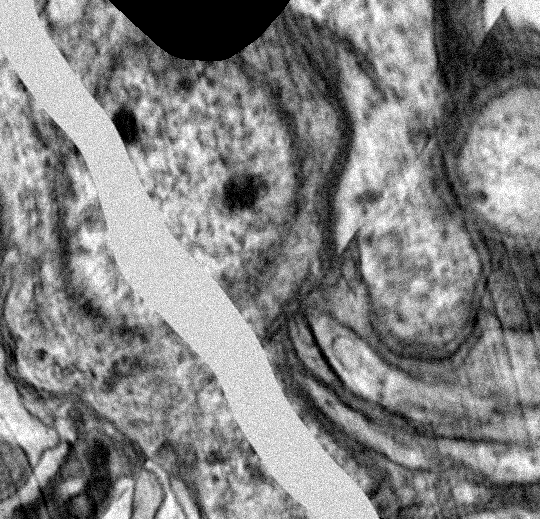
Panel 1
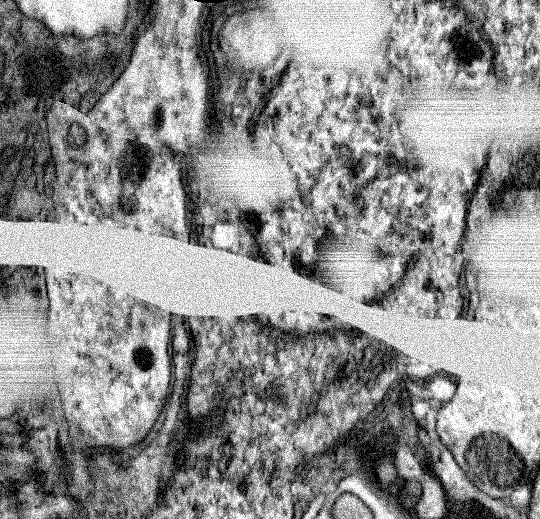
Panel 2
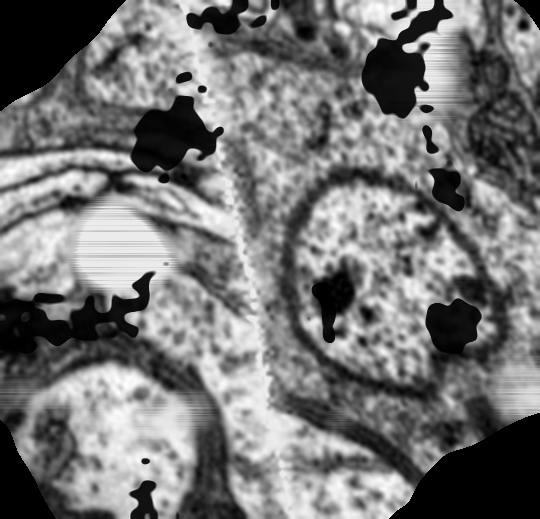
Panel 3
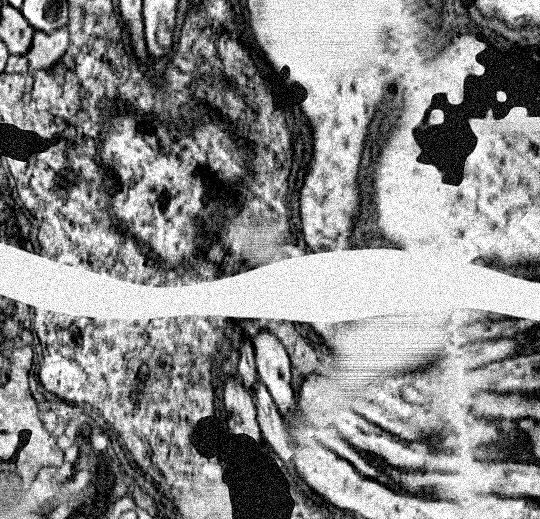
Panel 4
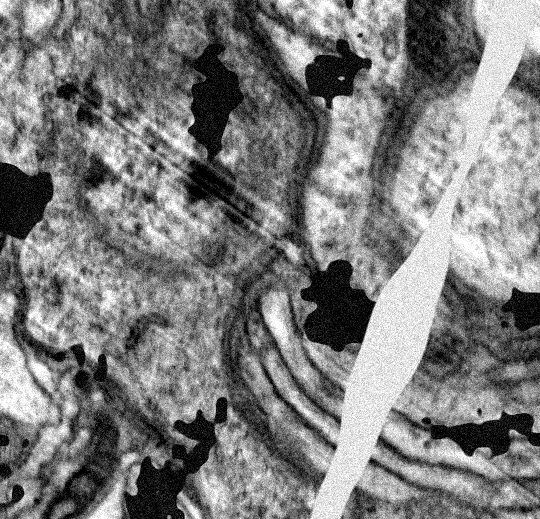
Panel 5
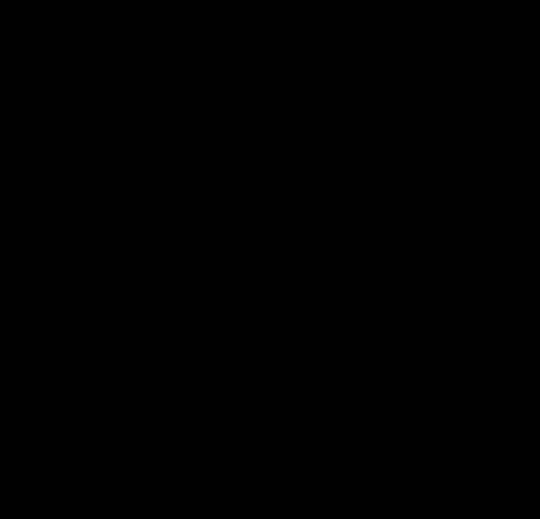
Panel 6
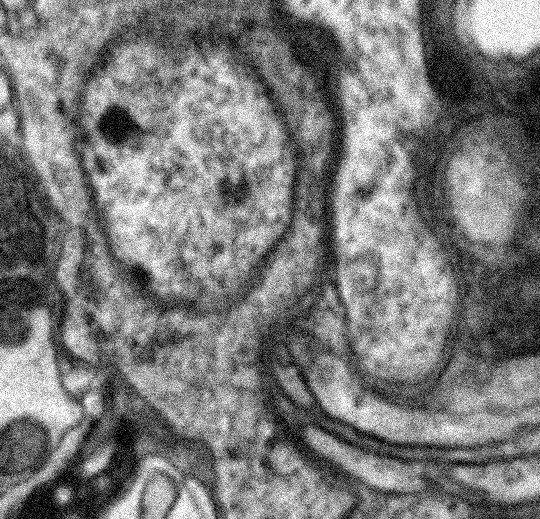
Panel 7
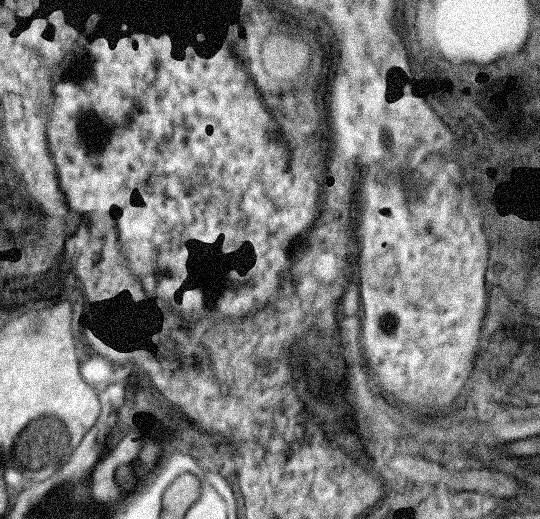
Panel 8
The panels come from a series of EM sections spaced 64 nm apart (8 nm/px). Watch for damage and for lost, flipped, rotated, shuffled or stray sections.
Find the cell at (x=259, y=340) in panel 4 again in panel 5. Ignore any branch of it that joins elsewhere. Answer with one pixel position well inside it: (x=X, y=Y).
(x=278, y=315)

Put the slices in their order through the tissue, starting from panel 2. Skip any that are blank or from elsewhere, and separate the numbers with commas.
2, 8, 7, 1, 3, 5, 4

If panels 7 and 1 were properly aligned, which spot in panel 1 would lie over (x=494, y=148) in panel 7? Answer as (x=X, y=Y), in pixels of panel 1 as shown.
(x=525, y=122)

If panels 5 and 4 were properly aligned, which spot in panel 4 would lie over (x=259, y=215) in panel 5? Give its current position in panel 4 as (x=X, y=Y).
(x=263, y=224)

